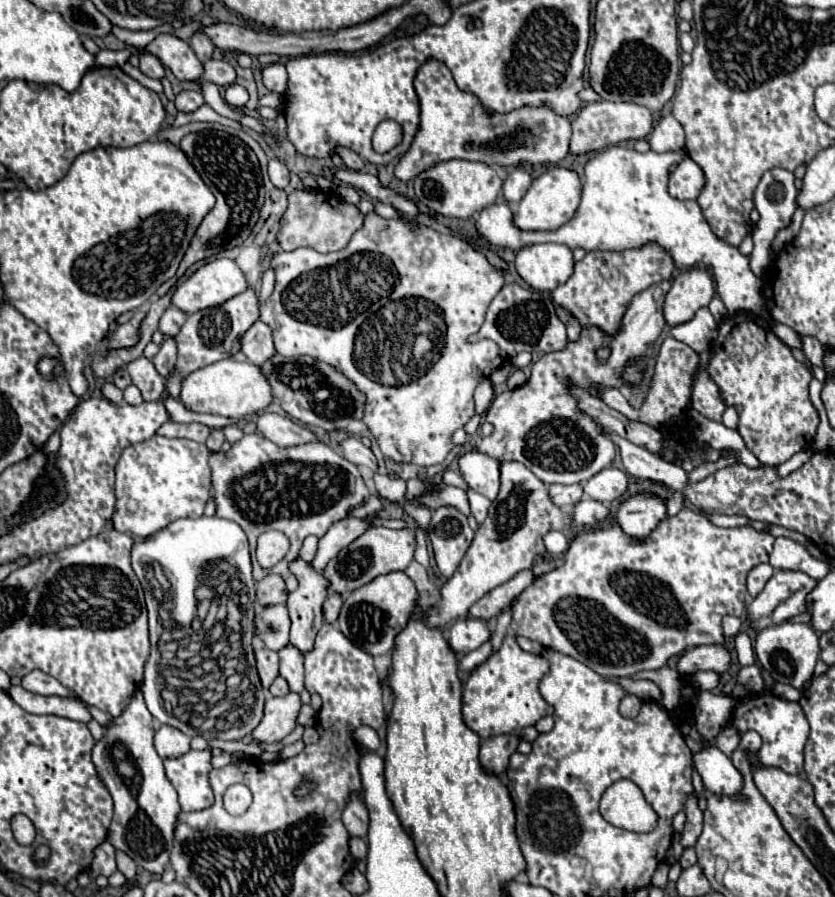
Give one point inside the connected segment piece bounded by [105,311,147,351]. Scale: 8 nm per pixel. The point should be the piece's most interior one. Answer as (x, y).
(125, 336)

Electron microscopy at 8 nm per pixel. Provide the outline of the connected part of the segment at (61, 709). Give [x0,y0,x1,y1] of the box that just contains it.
[9,685,93,723]

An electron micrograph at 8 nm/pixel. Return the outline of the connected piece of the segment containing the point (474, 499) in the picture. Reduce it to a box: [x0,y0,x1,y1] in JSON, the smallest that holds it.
[467,491,489,525]

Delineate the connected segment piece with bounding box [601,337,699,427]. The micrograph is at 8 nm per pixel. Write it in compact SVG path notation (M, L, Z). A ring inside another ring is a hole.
M667 337L659 349L652 384L642 408L637 411L629 403L625 403L625 397L621 395L619 389L601 389L603 401L611 409L617 409L619 413L623 413L628 419L655 425L655 427L663 427L667 423L677 421L685 413L685 409L689 405L689 399L691 399L693 377L697 373L697 365L699 365L699 355L689 345L677 341L675 337Z

